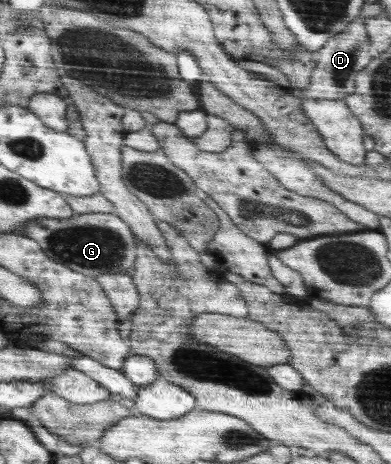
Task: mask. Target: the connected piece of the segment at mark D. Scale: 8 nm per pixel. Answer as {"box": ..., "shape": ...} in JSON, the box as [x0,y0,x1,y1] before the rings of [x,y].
{"box":[300,19,374,100],"shape":[[[366,19],[352,21],[342,33],[331,37],[322,49],[313,52],[317,66],[313,69],[310,86],[300,89],[300,97],[308,99],[344,100],[355,91],[355,80],[374,58],[372,45],[365,30]]]}

